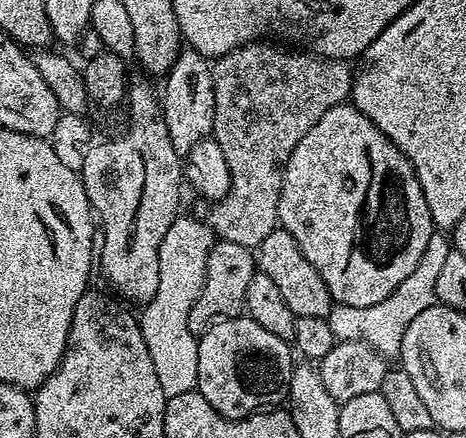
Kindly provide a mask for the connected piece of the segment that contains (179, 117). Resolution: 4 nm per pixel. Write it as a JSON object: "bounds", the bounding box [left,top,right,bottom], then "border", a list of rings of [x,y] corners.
{"bounds":[160,47,216,157],"border":[[[183,47],[179,56],[164,76],[166,85],[160,88],[162,113],[168,126],[168,138],[176,146],[176,154],[185,157],[196,146],[196,142],[207,139],[214,130],[216,114],[216,90],[214,89],[214,69],[207,57],[201,56],[194,48]]]}

